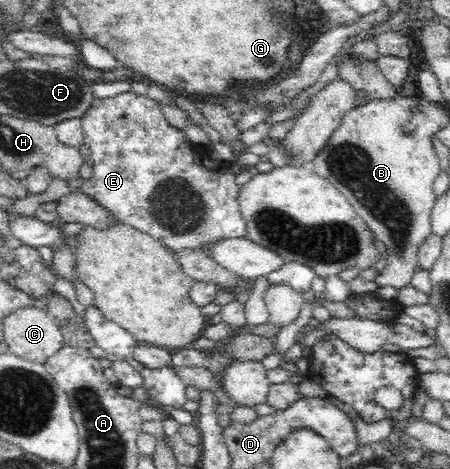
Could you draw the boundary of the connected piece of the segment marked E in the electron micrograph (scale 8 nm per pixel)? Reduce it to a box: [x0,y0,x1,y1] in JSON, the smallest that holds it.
[79,91,246,255]

